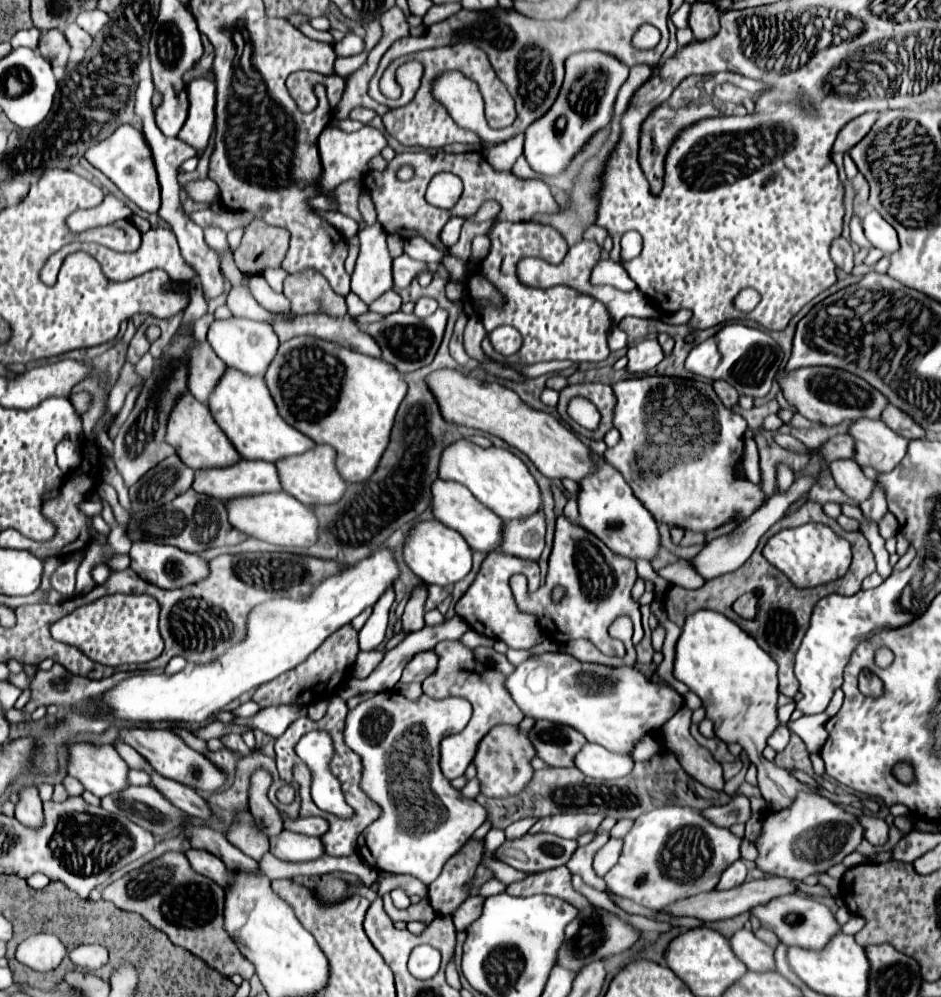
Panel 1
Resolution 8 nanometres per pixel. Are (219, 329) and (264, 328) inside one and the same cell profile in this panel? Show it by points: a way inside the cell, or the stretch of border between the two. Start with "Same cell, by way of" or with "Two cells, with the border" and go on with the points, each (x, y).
Same cell, by way of (228, 336)

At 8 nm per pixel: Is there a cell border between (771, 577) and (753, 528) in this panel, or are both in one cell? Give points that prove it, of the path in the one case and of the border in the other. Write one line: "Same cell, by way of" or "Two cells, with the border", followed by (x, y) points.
Two cells, with the border (705, 580), (710, 580), (739, 569), (756, 550), (762, 535), (774, 523), (777, 523), (786, 516)

